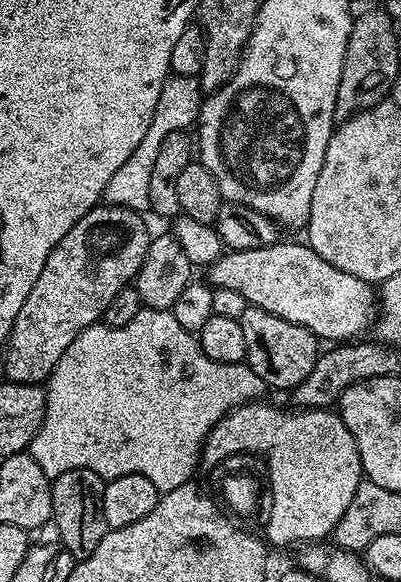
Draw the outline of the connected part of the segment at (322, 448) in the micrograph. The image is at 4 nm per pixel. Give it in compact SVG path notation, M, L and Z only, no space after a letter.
M254 399L238 405L226 417L219 419L203 442L200 460L204 464L206 461L209 465L217 465L228 453L262 453L269 468L269 497L273 500L269 505L269 522L264 533L268 544L304 547L310 543L324 542L339 519L343 519L343 511L347 511L351 499L355 499L355 491L361 486L363 474L359 447L355 447L351 431L347 431L343 419L332 408L301 409L288 413L285 409L261 403Z

